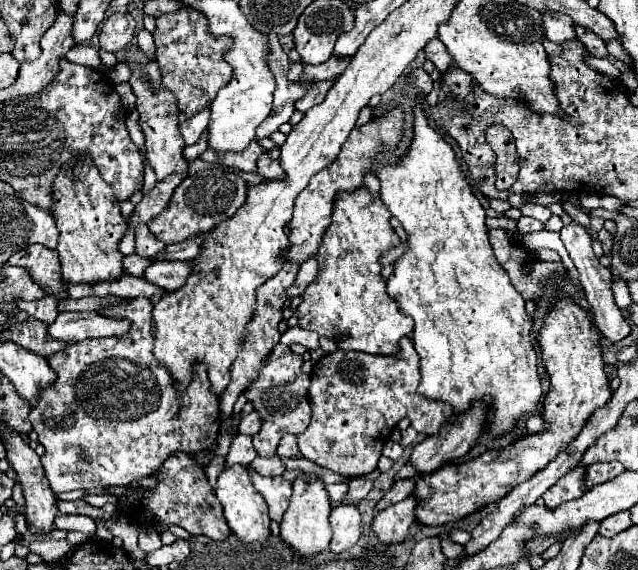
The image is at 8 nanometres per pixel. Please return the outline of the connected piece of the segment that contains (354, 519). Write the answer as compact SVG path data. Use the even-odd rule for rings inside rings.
M339 503L331 509L329 523L333 529L333 537L329 543L331 553L343 553L351 549L361 535L361 515L355 505Z

